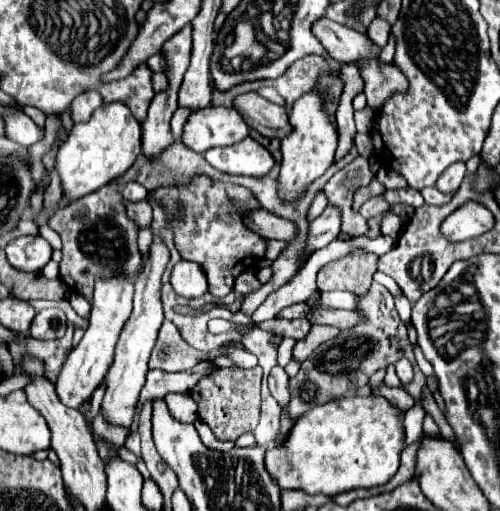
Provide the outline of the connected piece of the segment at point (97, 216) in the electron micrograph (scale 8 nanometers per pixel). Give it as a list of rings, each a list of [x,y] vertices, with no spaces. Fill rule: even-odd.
[[[116,179],[98,189],[98,193],[90,193],[90,197],[82,197],[82,201],[74,201],[58,209],[48,225],[62,237],[64,257],[60,261],[60,279],[88,301],[92,301],[96,279],[110,279],[118,275],[130,279],[142,265],[138,227],[126,217],[124,197]]]

